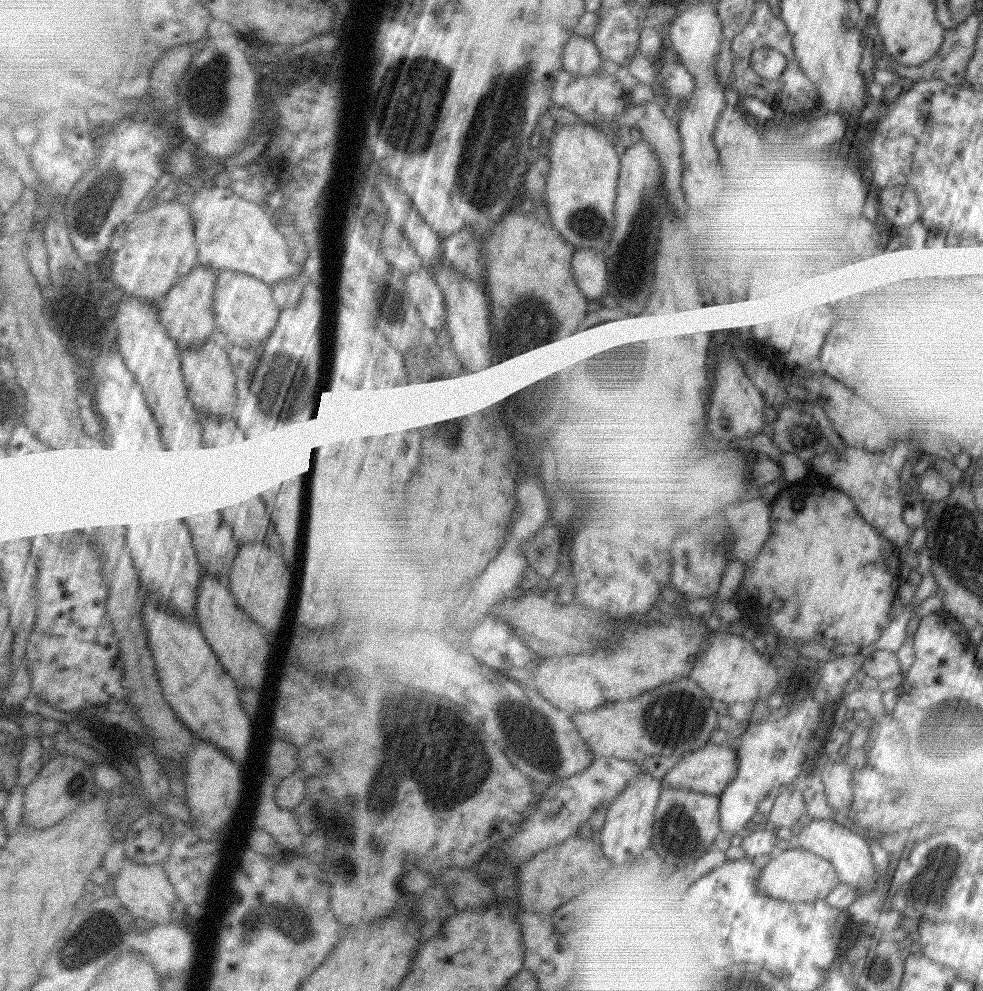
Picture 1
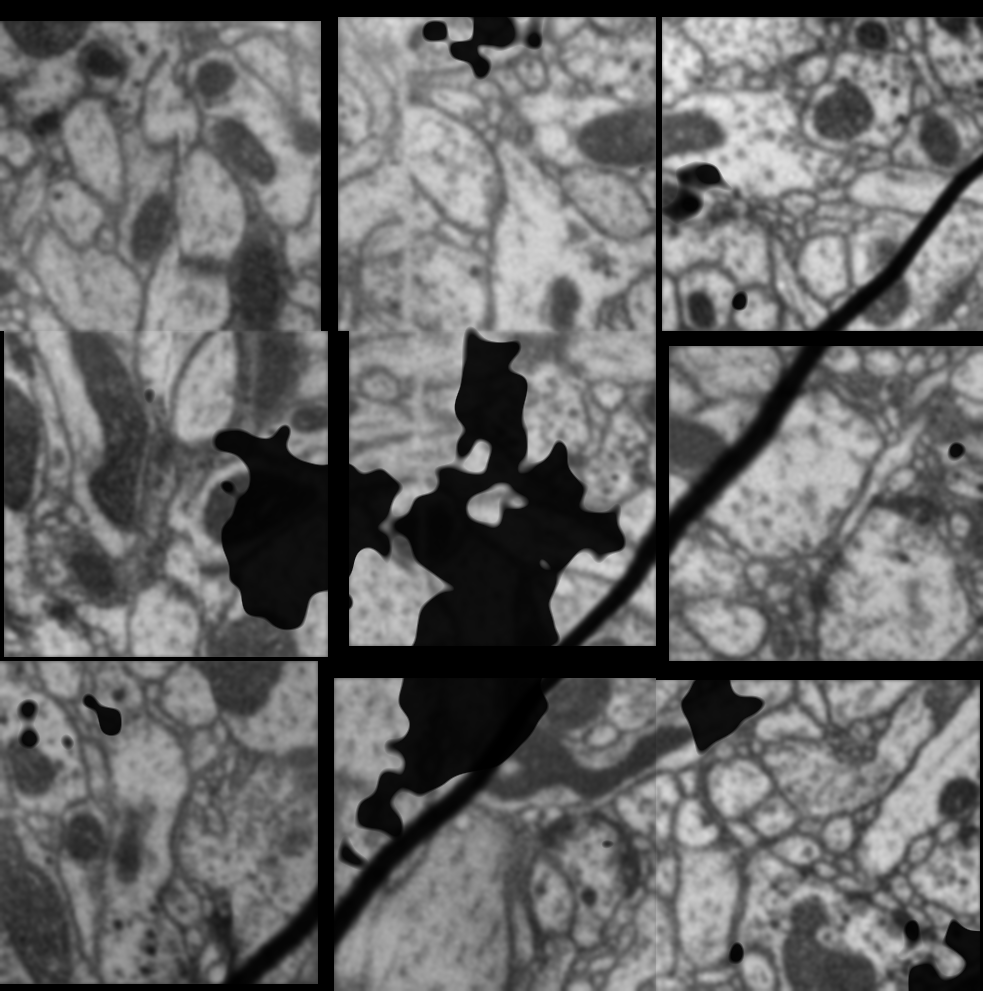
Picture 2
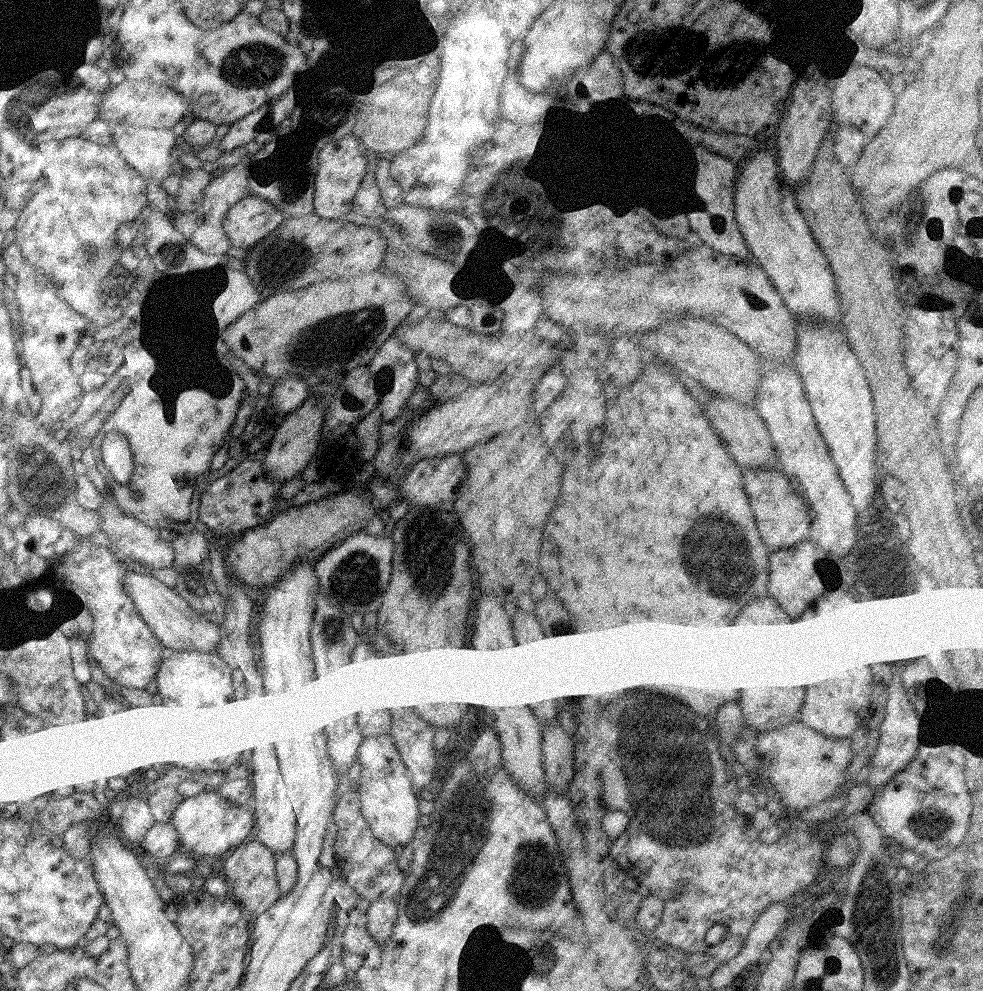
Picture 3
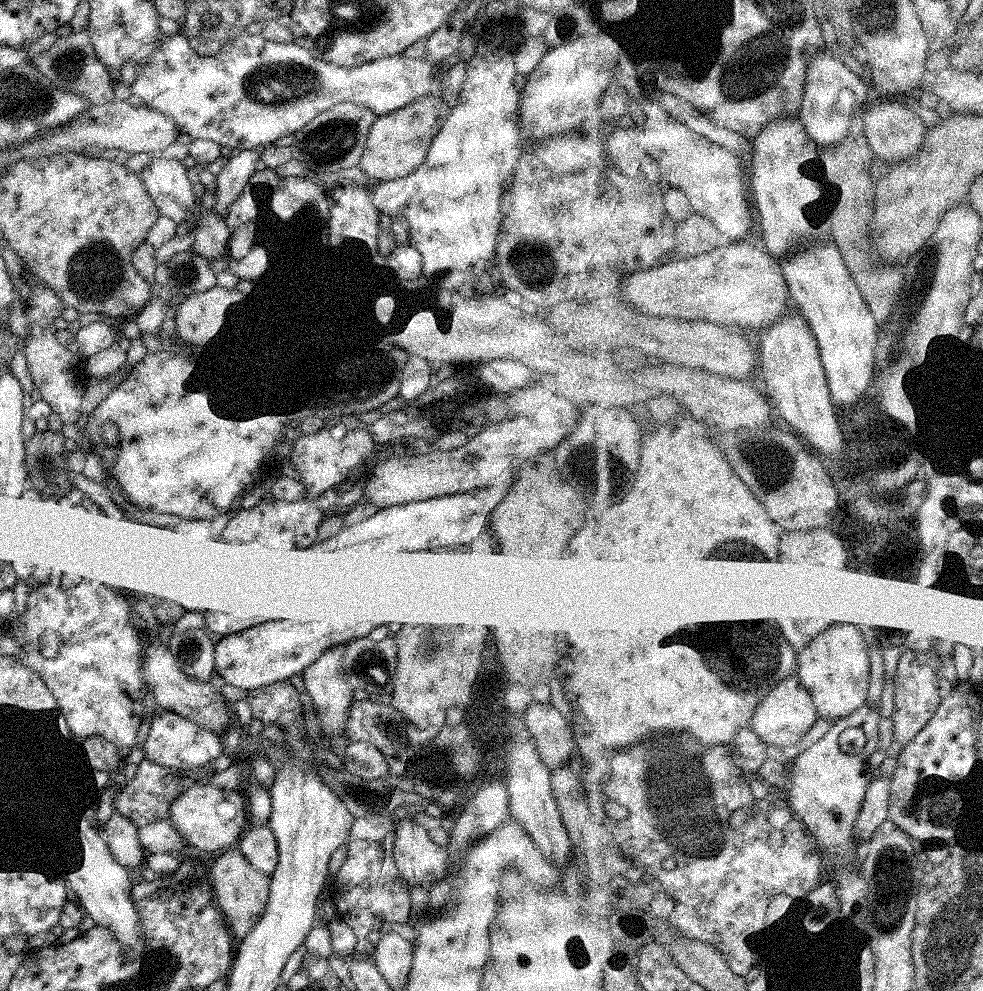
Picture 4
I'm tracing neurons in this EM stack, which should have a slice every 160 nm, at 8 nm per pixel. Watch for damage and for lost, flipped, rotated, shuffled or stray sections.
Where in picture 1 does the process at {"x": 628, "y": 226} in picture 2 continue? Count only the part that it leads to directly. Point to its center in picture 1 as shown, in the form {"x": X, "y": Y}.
{"x": 554, "y": 876}

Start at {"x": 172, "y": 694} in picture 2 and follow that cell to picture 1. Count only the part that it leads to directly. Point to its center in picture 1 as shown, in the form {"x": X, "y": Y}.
{"x": 242, "y": 311}

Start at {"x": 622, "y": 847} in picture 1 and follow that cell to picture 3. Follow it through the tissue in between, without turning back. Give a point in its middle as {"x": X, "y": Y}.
{"x": 341, "y": 164}

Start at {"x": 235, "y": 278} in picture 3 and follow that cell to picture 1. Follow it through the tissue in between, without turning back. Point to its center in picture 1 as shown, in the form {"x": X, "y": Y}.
{"x": 729, "y": 670}

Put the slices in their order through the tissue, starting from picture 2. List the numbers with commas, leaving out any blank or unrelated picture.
2, 4, 3, 1

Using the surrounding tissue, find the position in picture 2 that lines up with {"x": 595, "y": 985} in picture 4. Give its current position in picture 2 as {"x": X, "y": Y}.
{"x": 373, "y": 977}

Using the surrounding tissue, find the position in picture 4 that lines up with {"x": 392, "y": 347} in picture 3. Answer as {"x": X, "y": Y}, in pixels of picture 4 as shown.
{"x": 404, "y": 393}

